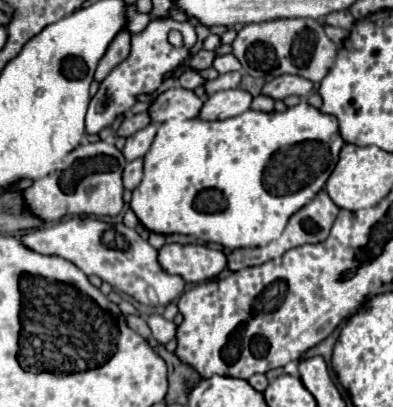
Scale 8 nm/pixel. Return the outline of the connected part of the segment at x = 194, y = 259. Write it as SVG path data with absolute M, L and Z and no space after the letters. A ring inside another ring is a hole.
M164 244L158 260L166 272L196 284L216 278L226 268L226 254L222 250L212 250L200 244Z

